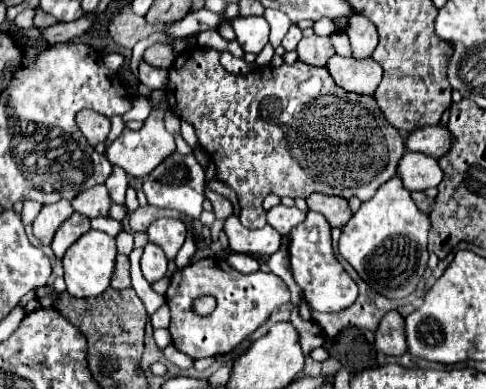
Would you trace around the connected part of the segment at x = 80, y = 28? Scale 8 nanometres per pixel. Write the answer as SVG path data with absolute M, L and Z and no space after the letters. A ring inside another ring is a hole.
M81 17L81 19L71 21L71 23L57 23L57 25L49 27L49 29L43 29L41 33L43 33L43 39L45 39L47 43L55 45L55 43L67 43L67 41L71 41L73 37L83 35L91 25L93 25L91 19Z

